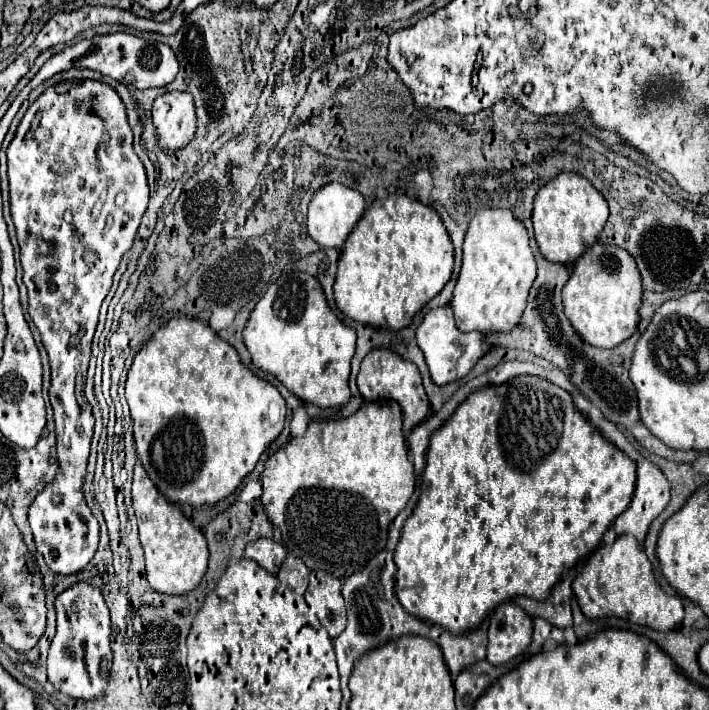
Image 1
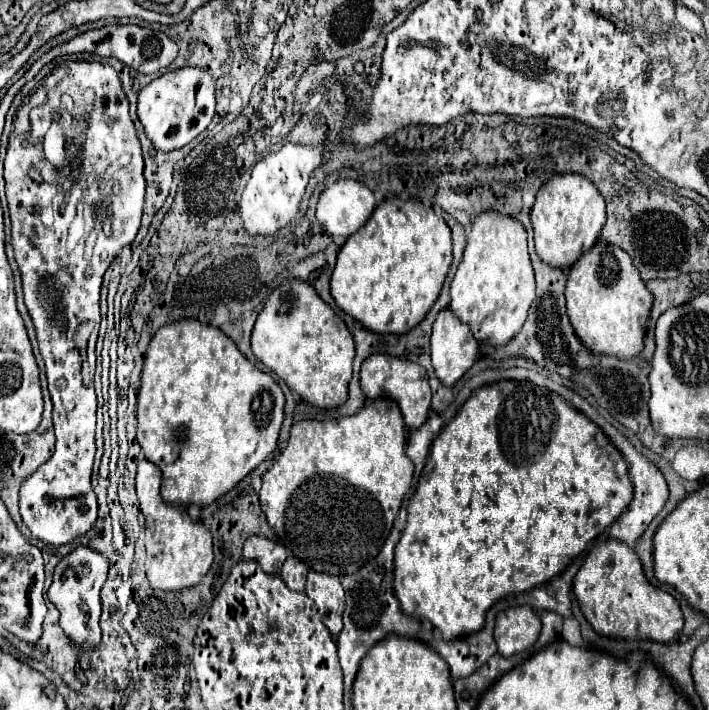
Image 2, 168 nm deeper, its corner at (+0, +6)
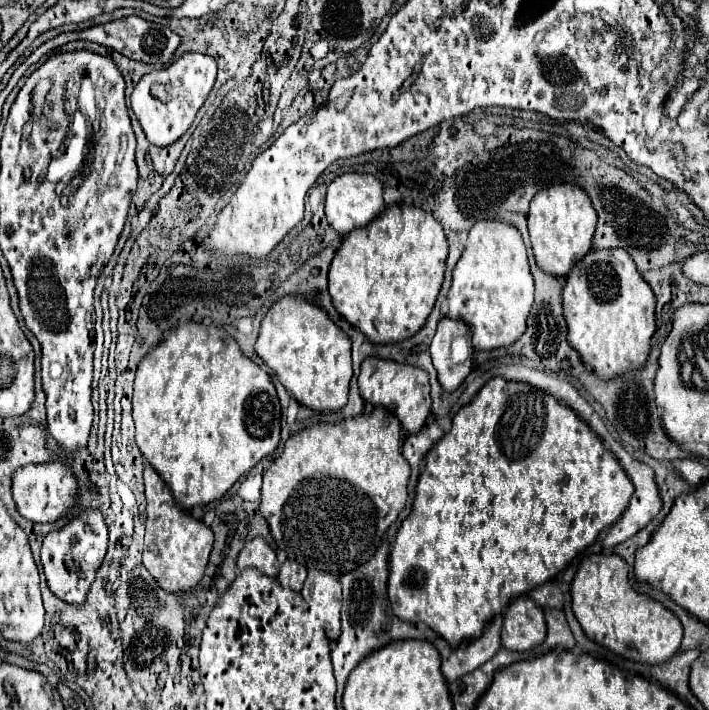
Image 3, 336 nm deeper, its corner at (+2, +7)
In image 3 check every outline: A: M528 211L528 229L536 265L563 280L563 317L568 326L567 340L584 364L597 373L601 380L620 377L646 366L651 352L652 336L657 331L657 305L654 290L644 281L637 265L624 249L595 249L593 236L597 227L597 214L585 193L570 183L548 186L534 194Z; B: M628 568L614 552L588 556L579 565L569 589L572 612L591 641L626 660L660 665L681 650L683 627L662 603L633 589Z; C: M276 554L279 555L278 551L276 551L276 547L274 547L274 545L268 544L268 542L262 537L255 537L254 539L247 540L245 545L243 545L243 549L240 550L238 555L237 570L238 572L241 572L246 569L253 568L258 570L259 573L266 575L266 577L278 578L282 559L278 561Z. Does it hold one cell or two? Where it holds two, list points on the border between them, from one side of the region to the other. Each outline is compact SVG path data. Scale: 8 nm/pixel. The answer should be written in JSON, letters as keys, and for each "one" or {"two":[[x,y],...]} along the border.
{"A":{"two":[[592,247],[576,264],[562,279]]},"B":"one","C":"one"}

